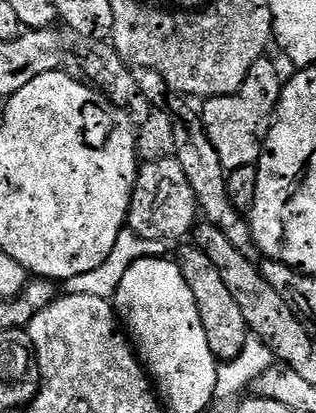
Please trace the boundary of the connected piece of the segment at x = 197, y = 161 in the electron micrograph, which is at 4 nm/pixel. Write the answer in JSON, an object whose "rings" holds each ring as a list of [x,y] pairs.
{"rings":[[[134,68],[135,80],[141,88],[141,93],[149,97],[161,113],[171,118],[173,125],[173,141],[175,142],[174,159],[185,169],[185,177],[189,177],[189,185],[193,185],[195,199],[201,208],[201,215],[206,222],[219,227],[225,237],[240,251],[246,259],[254,260],[257,255],[255,238],[251,236],[251,224],[245,218],[244,212],[238,211],[229,201],[229,189],[227,188],[227,168],[221,165],[221,157],[217,157],[217,149],[213,149],[213,141],[203,128],[202,118],[197,117],[196,112],[190,111],[187,107],[187,99],[179,95],[172,87],[165,85],[165,77],[161,73],[153,73],[153,69]]]}

